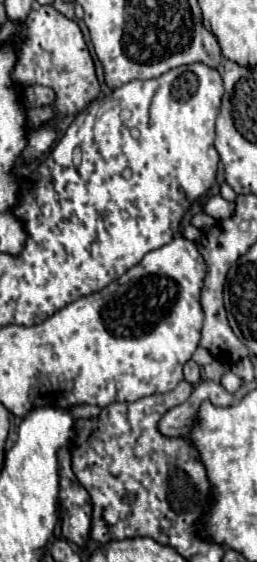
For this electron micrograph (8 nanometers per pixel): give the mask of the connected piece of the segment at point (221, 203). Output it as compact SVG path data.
M214 195L214 197L210 197L210 199L204 203L204 213L210 215L210 217L214 217L216 221L230 217L232 211L234 211L234 205L232 205L230 201L222 199L220 195Z

